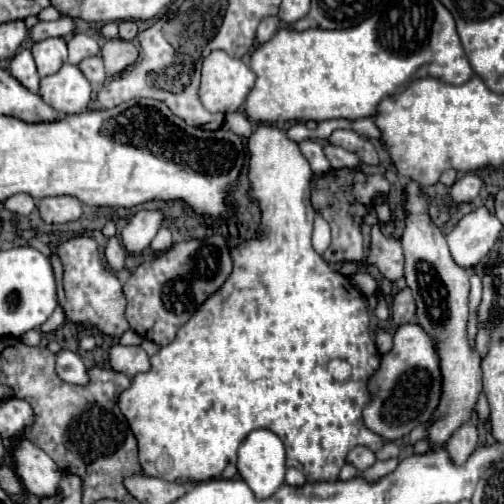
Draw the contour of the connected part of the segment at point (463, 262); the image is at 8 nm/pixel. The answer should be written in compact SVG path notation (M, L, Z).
M480 206L474 212L466 214L456 224L456 228L446 234L446 240L454 260L462 268L472 268L488 256L494 242L498 240L500 230L502 224L496 214L488 212L486 206Z

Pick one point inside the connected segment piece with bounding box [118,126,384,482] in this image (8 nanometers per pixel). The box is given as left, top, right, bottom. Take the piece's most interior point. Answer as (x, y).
(255, 355)

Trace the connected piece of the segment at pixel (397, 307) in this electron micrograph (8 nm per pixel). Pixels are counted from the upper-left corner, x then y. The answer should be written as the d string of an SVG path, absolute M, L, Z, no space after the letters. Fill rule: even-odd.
M404 288L404 290L400 290L394 296L394 302L392 302L392 320L398 326L402 326L402 324L412 322L414 316L416 316L416 304L414 304L412 292L410 292L410 288Z

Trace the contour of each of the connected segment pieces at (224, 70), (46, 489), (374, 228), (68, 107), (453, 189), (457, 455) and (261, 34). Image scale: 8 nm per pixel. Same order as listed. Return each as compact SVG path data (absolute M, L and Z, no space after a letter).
M214 50L208 54L208 58L204 58L200 100L202 100L204 108L214 114L216 112L222 112L222 114L236 112L246 102L246 96L252 90L254 82L256 82L256 74L250 70L250 66L246 62L242 62L240 58L232 58L230 54L226 54L222 50Z
M22 440L22 444L14 446L10 452L16 472L30 494L38 498L50 498L60 492L62 470L46 452L30 444L30 440Z
M371 210L364 218L364 223L371 226L370 250L368 250L367 264L374 264L380 274L392 282L404 276L404 256L402 244L398 238L388 238L380 232L380 225L376 221L376 212Z
M64 64L54 76L40 80L40 96L62 116L86 112L92 100L92 86L74 64Z
M462 174L450 188L448 188L448 200L450 204L466 204L472 202L480 188L482 188L482 178L478 174Z
M474 414L468 422L464 422L452 434L452 438L446 442L446 450L450 452L450 456L456 464L462 464L462 460L466 460L466 456L470 456L470 452L474 452L476 444L478 444L478 416Z
M266 18L266 20L262 20L260 26L258 26L258 30L256 30L258 44L268 42L274 36L274 32L278 30L278 26L280 26L280 20L278 18Z

